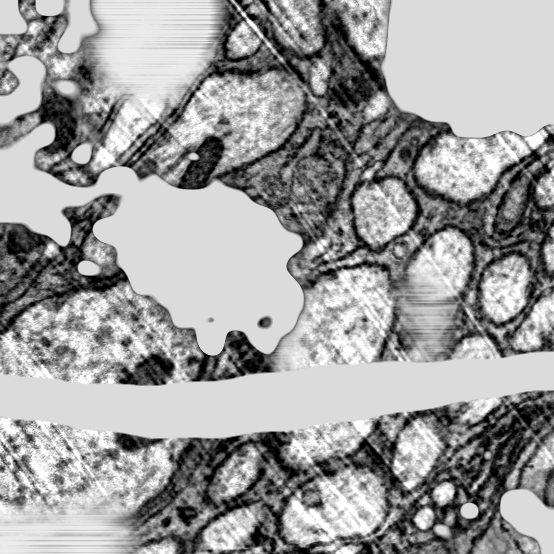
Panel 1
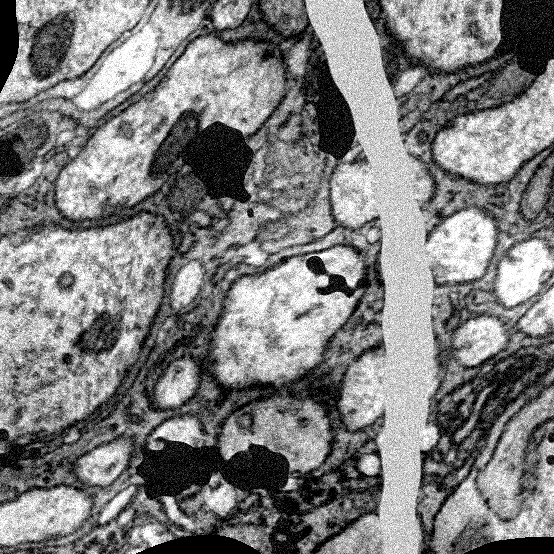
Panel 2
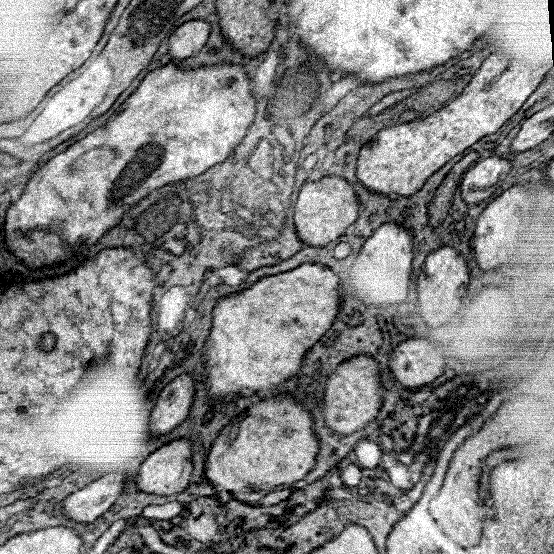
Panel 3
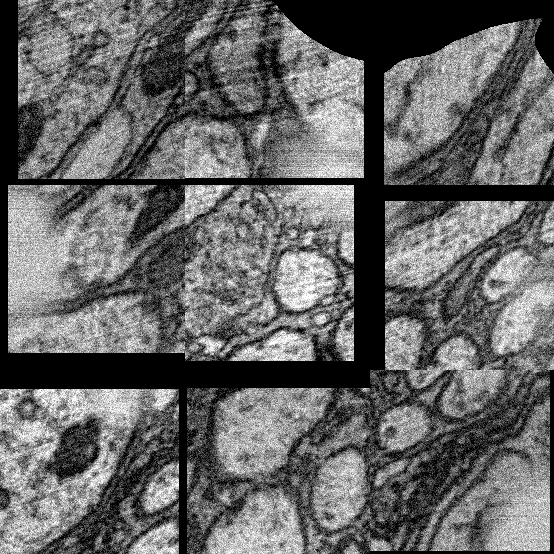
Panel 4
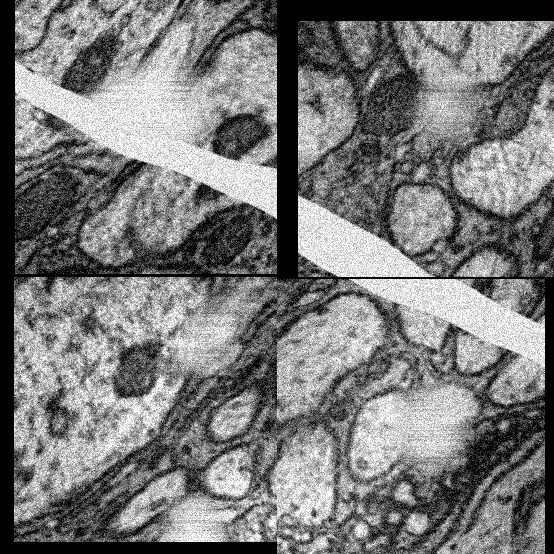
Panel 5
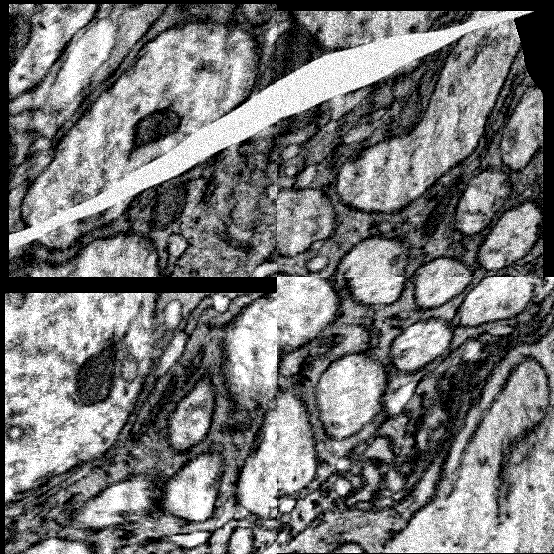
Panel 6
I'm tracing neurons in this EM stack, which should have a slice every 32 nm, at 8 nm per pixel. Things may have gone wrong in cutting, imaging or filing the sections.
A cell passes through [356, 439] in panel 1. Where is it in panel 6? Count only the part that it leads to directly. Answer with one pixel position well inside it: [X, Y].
[283, 311]

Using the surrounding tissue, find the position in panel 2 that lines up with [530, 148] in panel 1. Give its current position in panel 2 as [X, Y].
[549, 139]

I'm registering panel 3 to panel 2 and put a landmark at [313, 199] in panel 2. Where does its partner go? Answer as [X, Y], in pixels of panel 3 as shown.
[277, 225]

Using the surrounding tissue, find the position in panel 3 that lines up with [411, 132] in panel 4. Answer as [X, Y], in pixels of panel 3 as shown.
[404, 44]

